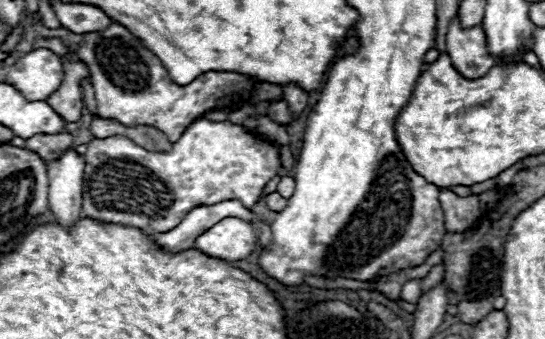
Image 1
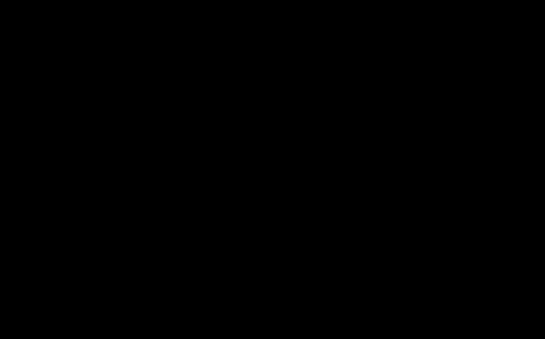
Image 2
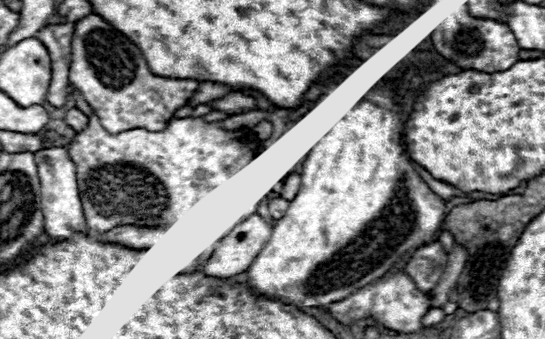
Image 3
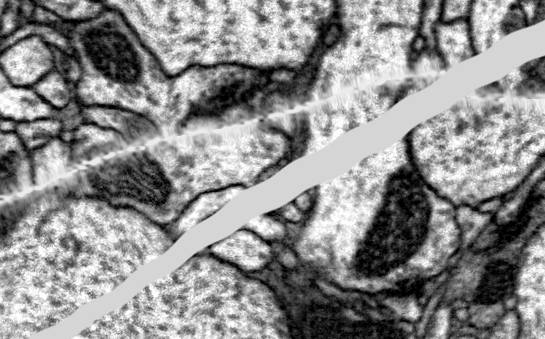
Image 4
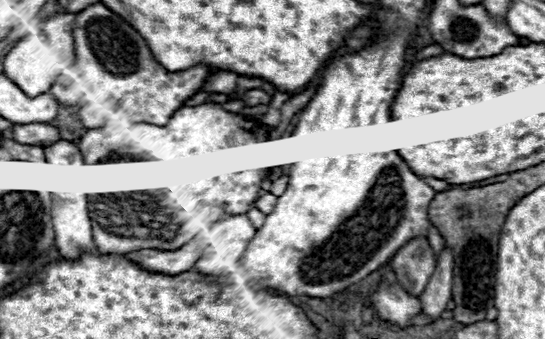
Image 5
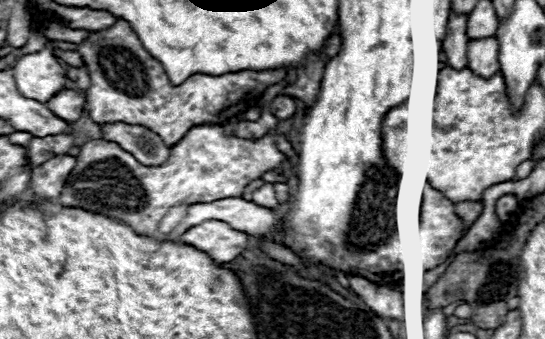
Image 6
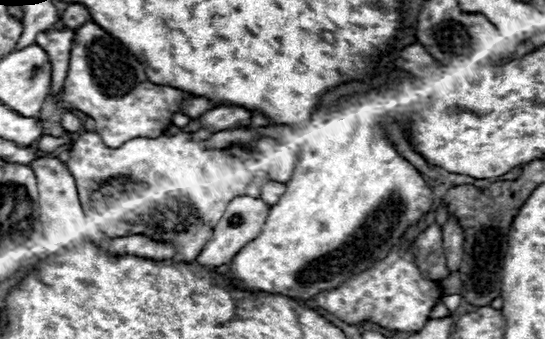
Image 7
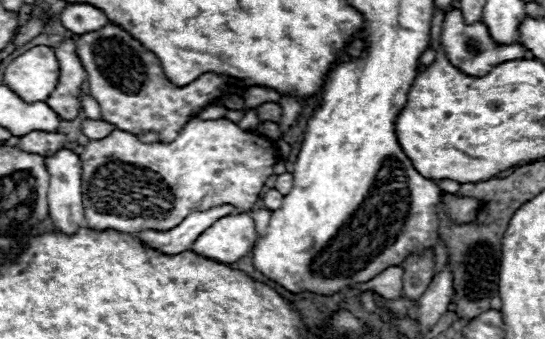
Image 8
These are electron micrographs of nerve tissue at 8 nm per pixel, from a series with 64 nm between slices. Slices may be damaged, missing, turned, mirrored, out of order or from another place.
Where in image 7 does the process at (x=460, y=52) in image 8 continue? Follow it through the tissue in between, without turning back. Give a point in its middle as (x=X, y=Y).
(x=469, y=41)

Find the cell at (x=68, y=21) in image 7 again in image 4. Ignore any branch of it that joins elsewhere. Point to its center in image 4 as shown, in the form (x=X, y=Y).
(x=68, y=7)

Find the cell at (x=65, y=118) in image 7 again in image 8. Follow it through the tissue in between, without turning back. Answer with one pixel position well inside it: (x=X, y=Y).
(x=95, y=130)

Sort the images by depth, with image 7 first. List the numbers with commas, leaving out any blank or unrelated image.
7, 3, 5, 8, 1, 4, 6

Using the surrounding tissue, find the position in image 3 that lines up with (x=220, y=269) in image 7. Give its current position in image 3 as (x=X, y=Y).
(x=227, y=284)

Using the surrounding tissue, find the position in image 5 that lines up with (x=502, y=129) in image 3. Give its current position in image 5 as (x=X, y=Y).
(x=498, y=136)

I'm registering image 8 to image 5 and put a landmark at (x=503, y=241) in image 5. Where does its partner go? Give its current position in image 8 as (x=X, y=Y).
(x=506, y=239)

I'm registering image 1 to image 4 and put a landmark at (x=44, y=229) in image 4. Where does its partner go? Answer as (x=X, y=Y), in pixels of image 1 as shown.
(x=45, y=243)

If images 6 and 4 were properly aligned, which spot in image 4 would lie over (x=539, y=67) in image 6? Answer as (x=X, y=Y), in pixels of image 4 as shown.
(x=529, y=82)

